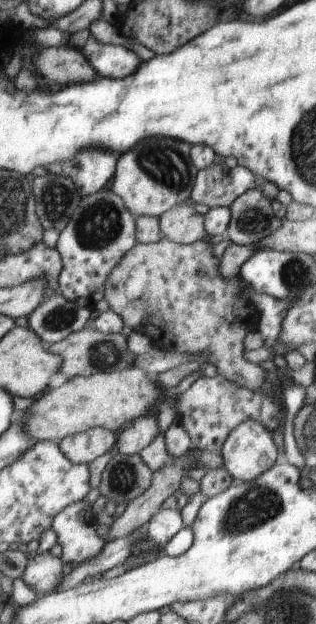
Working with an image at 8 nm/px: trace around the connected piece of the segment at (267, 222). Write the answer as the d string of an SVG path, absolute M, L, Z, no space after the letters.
M258 186L235 199L229 209L229 239L242 246L259 242L274 233L285 221L274 215L272 201Z

